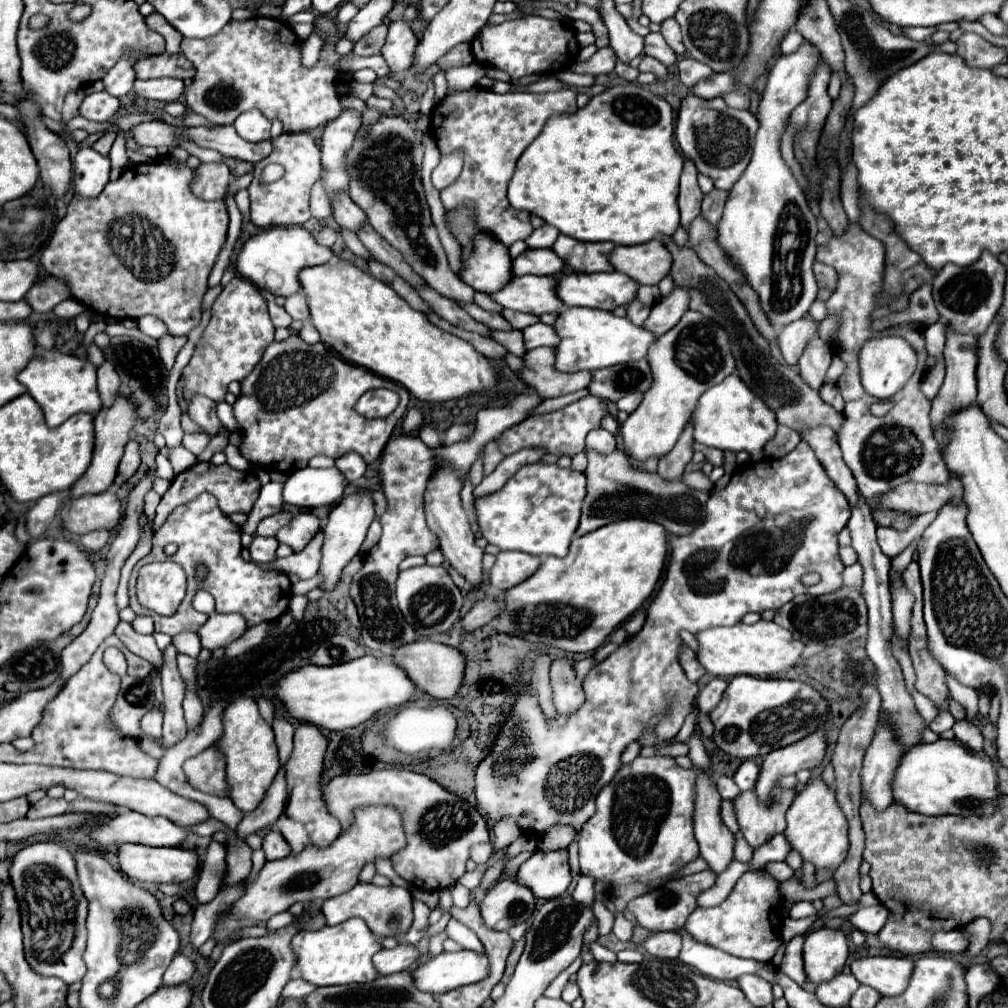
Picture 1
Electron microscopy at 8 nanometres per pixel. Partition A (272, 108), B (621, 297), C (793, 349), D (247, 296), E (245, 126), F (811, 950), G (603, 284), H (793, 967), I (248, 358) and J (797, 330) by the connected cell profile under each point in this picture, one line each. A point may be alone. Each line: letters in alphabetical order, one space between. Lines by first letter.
A
B G
C J
D I
E
F
H

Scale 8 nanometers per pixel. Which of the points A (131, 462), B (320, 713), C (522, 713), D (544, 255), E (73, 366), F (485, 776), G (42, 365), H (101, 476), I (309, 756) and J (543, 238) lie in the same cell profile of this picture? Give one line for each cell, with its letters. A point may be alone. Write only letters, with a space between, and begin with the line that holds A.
A
B
C F
D
E G
H
I
J

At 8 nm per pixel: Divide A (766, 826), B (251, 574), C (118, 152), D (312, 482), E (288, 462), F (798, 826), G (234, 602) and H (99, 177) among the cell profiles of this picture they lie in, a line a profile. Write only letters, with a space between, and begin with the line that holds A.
A
B G
C
D
E
F
H

